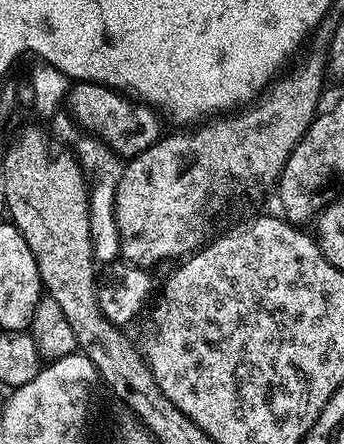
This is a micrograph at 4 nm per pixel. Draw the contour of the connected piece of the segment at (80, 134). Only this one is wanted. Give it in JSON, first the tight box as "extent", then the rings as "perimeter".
{"extent":[49,114,124,265],"perimeter":[[[56,114],[50,117],[49,132],[60,140],[60,145],[70,146],[73,155],[83,169],[83,175],[89,178],[89,199],[91,201],[91,242],[93,256],[100,265],[111,263],[119,256],[119,231],[115,222],[115,191],[117,182],[123,173],[124,161],[100,142],[96,136],[88,136],[70,116]]]}

